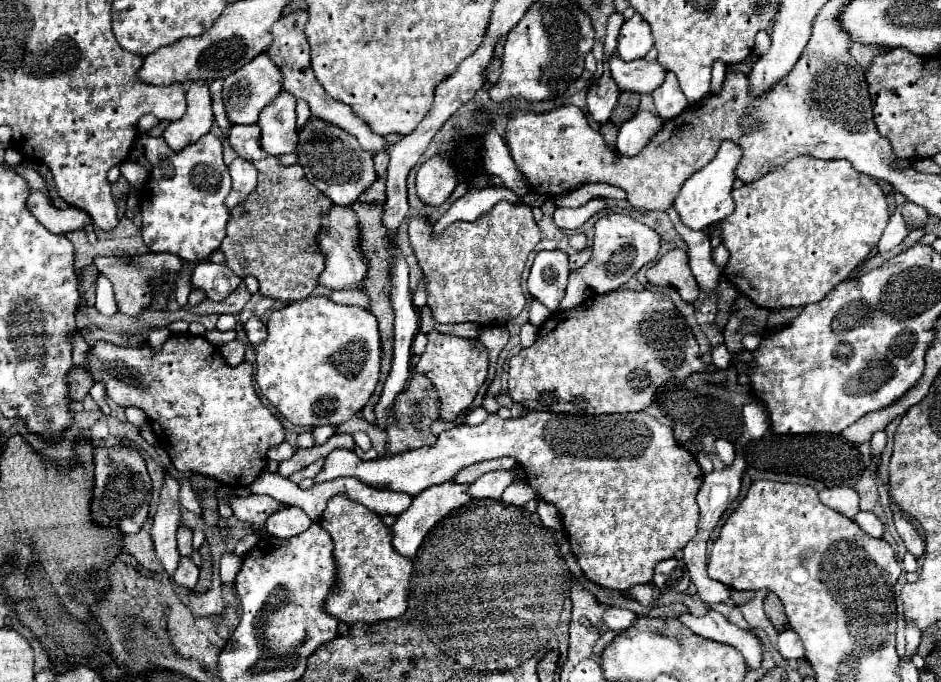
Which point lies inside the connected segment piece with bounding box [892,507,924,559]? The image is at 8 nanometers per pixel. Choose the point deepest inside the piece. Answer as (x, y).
(915, 545)

